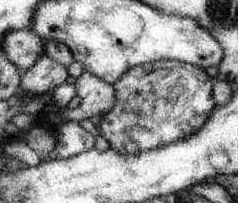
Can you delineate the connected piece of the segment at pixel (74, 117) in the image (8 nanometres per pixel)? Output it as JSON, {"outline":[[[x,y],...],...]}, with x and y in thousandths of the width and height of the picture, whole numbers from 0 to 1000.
{"outline":[[[353,355],[319,384],[319,463],[340,483],[332,522],[311,537],[282,532],[256,552],[256,601],[332,596],[349,586],[408,591],[437,557],[462,547],[483,512],[483,438],[437,394],[408,384],[395,365]]]}

